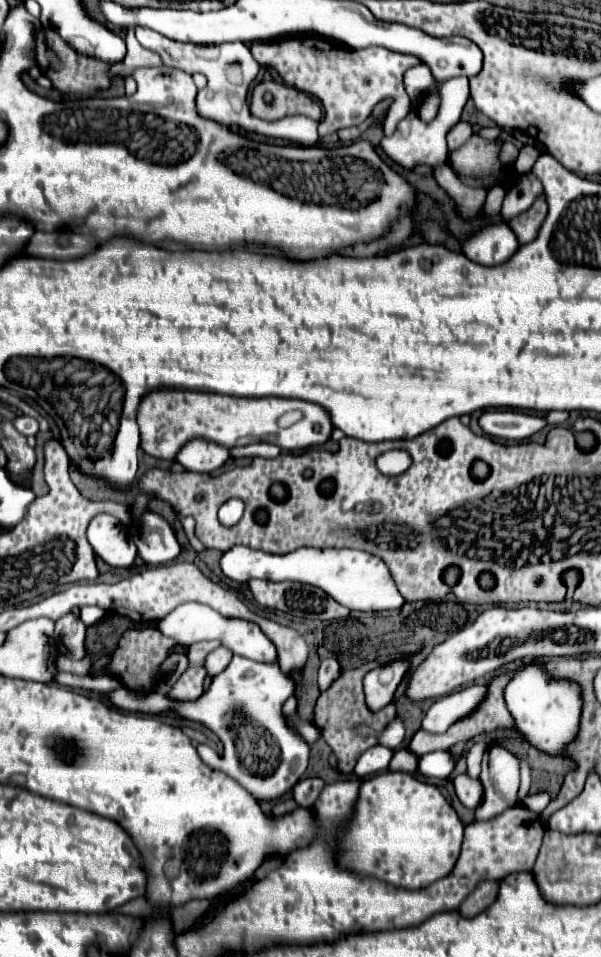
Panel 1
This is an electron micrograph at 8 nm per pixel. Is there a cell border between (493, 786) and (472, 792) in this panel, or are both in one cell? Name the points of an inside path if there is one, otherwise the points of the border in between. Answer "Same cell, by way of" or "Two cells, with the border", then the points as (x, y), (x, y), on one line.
Two cells, with the border (476, 810), (482, 804), (482, 799), (484, 796), (484, 786), (479, 782), (478, 778)

